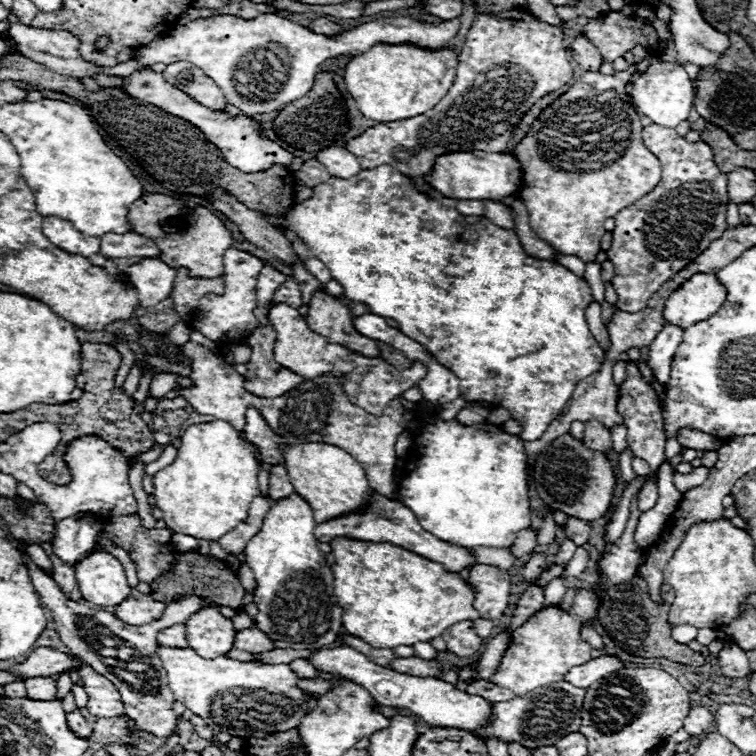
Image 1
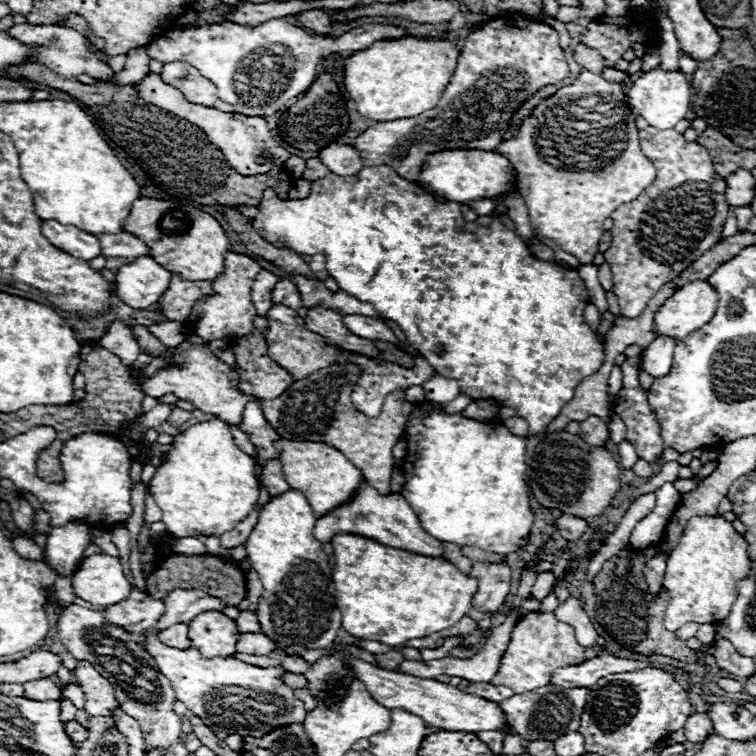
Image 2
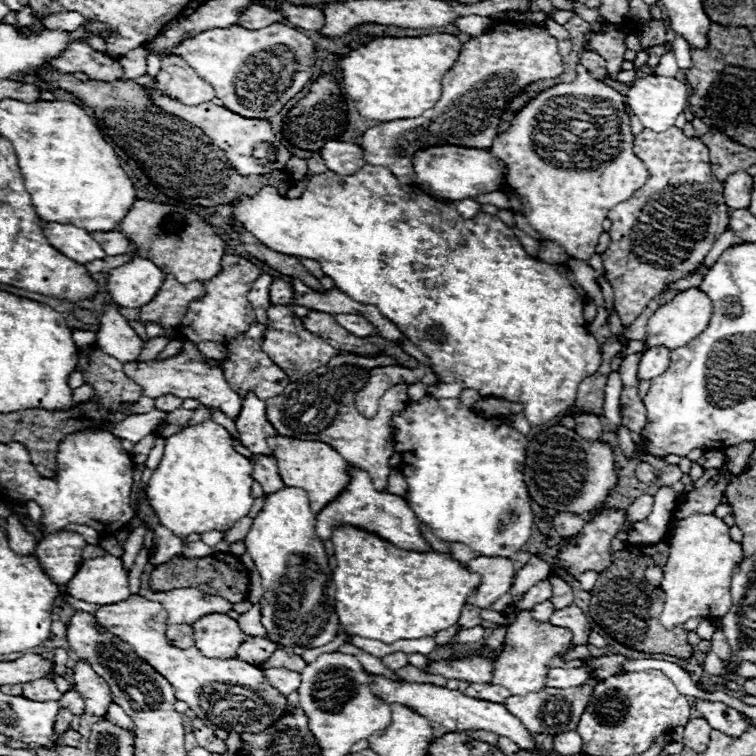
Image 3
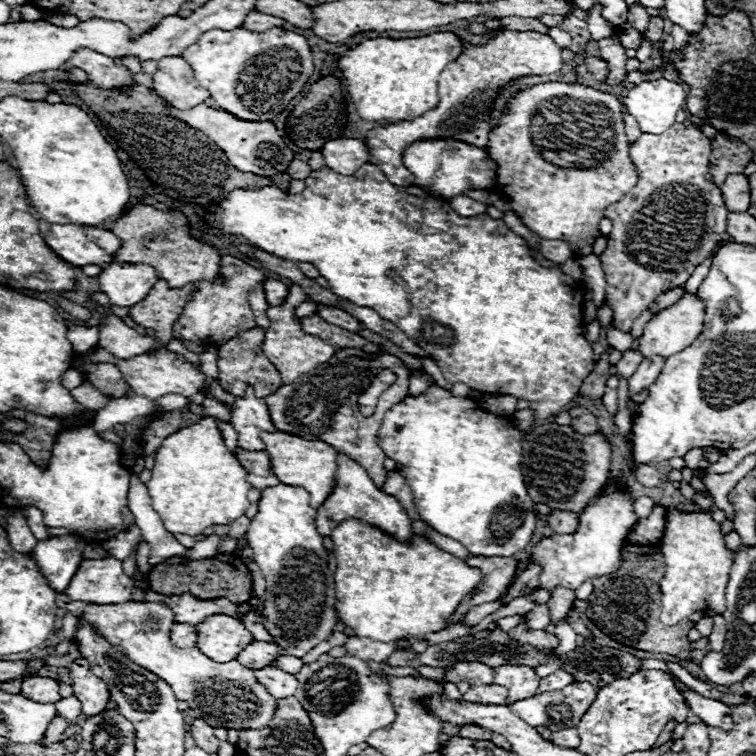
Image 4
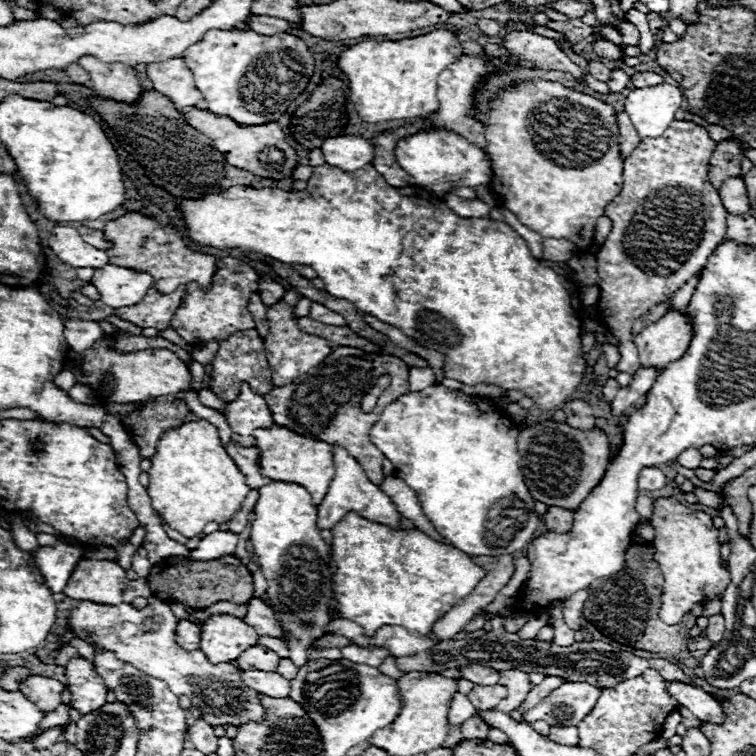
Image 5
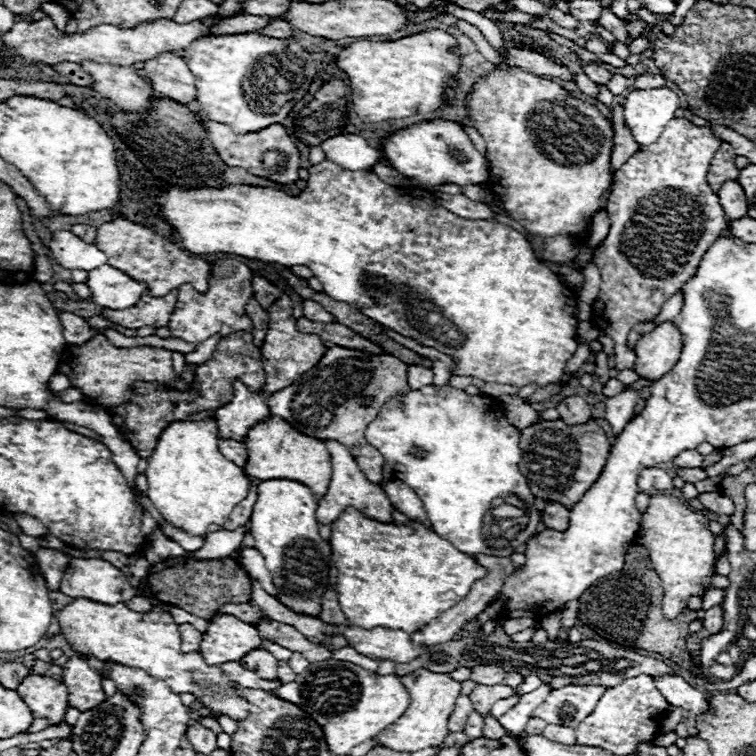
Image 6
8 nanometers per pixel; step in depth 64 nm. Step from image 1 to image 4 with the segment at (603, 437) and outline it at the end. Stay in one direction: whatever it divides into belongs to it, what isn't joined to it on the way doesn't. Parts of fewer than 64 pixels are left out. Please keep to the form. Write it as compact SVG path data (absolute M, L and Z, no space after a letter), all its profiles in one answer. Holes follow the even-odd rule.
M572 408L570 416L572 416L572 428L578 434L598 434L600 432L598 418L590 410L586 410L586 408Z

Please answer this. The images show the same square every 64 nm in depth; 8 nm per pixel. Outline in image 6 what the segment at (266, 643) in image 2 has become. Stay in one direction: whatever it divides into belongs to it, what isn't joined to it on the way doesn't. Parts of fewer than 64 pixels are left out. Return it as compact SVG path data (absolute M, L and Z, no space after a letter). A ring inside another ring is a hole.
M252 650L250 654L246 654L246 658L242 658L240 666L256 672L260 678L268 678L268 680L278 678L276 676L278 660L268 650Z

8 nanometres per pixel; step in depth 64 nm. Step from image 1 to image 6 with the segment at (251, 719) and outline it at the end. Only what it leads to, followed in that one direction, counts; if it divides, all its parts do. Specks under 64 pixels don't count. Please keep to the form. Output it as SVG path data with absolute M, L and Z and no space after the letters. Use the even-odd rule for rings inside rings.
M78 598L58 612L58 622L62 634L76 652L90 652L102 662L112 660L116 664L140 668L150 676L164 680L176 694L190 692L196 696L196 702L202 702L204 708L210 708L212 718L224 714L238 722L250 714L250 702L234 692L236 682L230 680L220 666L206 664L200 652L186 654L180 650L178 624L166 610L156 604L152 604L150 612L134 612L126 604L110 606Z

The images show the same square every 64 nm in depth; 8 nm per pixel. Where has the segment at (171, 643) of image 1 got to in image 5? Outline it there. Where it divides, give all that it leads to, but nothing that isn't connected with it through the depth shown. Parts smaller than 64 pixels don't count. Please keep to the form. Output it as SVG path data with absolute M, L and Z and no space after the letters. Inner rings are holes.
M180 620L176 626L176 642L184 650L196 650L200 644L200 628L188 620Z

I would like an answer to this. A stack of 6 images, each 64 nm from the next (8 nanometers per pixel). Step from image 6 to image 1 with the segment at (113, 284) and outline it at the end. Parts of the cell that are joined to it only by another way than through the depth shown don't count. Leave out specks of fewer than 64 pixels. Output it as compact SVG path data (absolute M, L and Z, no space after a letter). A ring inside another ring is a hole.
M144 258L142 262L132 264L124 274L128 276L128 282L136 288L140 296L140 306L148 308L170 296L178 268L166 266L166 262L160 262L158 258Z

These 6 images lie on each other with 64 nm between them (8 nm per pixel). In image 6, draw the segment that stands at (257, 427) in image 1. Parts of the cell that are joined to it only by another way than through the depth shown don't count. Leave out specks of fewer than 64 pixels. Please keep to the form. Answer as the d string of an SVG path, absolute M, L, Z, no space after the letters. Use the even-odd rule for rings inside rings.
M234 382L234 398L230 404L216 410L220 438L234 438L244 442L250 428L270 418L270 410L262 394L250 392L246 384Z

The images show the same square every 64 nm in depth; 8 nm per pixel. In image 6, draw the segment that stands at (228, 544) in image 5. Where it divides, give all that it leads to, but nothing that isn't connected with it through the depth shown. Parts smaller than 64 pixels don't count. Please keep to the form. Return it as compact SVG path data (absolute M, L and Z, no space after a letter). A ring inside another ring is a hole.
M238 528L238 530L218 530L218 532L212 532L208 536L204 536L204 544L200 550L192 552L190 556L196 558L196 560L218 560L218 558L224 558L224 556L230 556L234 550L240 548L242 544L242 538L244 538L244 530Z

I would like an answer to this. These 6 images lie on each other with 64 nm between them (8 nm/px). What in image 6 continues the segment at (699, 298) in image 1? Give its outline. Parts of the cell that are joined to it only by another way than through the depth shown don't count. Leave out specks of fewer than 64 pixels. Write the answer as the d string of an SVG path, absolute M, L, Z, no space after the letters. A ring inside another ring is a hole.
M664 322L636 342L636 374L658 380L680 358L682 334L674 322Z

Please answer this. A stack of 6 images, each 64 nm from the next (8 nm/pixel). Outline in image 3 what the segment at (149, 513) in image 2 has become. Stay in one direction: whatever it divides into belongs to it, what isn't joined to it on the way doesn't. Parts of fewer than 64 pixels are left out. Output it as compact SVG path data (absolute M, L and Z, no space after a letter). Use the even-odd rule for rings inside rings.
M140 525L129 534L130 537L128 537L124 547L124 554L121 557L123 565L127 570L130 570L133 567L135 559L143 543L145 534L146 528L144 525Z

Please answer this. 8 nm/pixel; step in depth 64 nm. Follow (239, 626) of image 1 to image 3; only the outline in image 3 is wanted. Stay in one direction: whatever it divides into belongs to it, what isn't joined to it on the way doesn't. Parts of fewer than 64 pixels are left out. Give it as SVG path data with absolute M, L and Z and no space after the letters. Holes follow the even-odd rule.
M254 604L248 612L240 614L238 624L240 624L240 630L248 636L266 636L264 628L260 626L260 606L258 604Z

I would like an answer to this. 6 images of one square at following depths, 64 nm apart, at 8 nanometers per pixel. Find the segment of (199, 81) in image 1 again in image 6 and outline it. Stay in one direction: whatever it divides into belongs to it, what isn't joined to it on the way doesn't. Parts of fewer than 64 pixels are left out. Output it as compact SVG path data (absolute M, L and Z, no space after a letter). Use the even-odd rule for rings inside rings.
M162 54L160 58L148 60L144 64L146 76L152 82L152 88L178 104L188 104L196 100L194 74L188 70L186 62L174 54Z

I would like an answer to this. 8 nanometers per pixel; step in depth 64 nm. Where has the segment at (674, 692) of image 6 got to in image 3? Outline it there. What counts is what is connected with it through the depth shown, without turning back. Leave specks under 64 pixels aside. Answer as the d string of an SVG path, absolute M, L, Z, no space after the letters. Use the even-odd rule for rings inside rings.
M698 700L696 706L698 706L700 716L704 716L714 730L720 730L726 736L740 736L748 730L746 718L738 710L722 704L722 702Z

